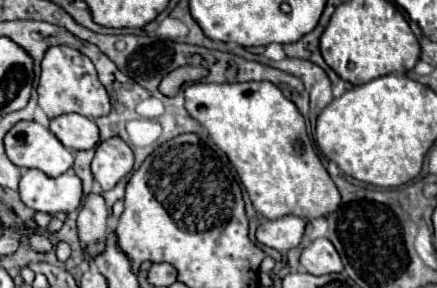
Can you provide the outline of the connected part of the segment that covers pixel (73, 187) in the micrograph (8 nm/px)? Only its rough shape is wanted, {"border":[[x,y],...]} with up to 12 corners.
{"border":[[25,168],[19,196],[25,206],[67,214],[83,200],[75,172],[51,178]]}

